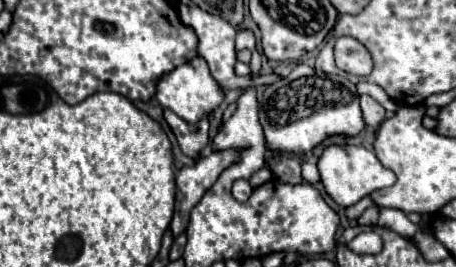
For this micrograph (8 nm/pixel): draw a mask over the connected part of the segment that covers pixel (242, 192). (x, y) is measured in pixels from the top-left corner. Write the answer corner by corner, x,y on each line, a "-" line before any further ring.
237,180
237,182
233,184
233,198
235,198
237,202
247,202
249,196
251,196
251,192
253,192
253,188
249,186
247,180

